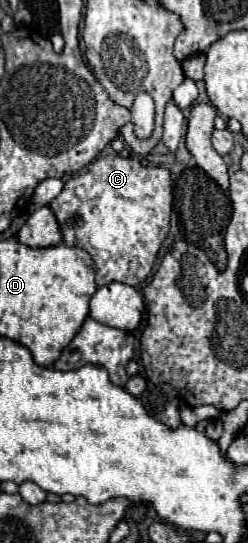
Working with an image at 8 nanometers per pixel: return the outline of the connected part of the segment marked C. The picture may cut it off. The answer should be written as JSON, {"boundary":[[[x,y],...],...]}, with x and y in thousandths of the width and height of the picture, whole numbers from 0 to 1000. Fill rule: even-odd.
{"boundary":[[[468,280],[387,291],[355,313],[290,324],[258,335],[258,350],[194,376],[218,390],[266,453],[315,453],[347,460],[387,486],[387,523],[427,527],[444,519],[500,519],[556,530],[613,501],[653,446],[685,427],[694,394],[694,328],[661,306],[589,306],[565,295],[484,287]]]}

